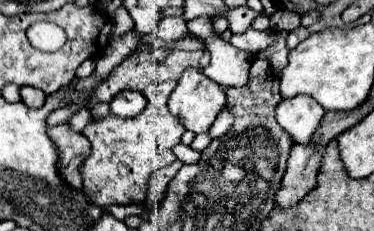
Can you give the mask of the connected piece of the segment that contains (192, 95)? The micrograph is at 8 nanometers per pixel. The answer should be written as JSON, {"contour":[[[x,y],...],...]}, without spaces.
{"contour":[[[186,69],[176,85],[176,89],[172,91],[170,99],[168,99],[168,109],[174,117],[178,117],[178,121],[192,133],[206,133],[214,119],[218,117],[218,113],[222,111],[222,107],[226,105],[226,93],[224,87],[218,85],[216,81],[208,79],[202,69]]]}

